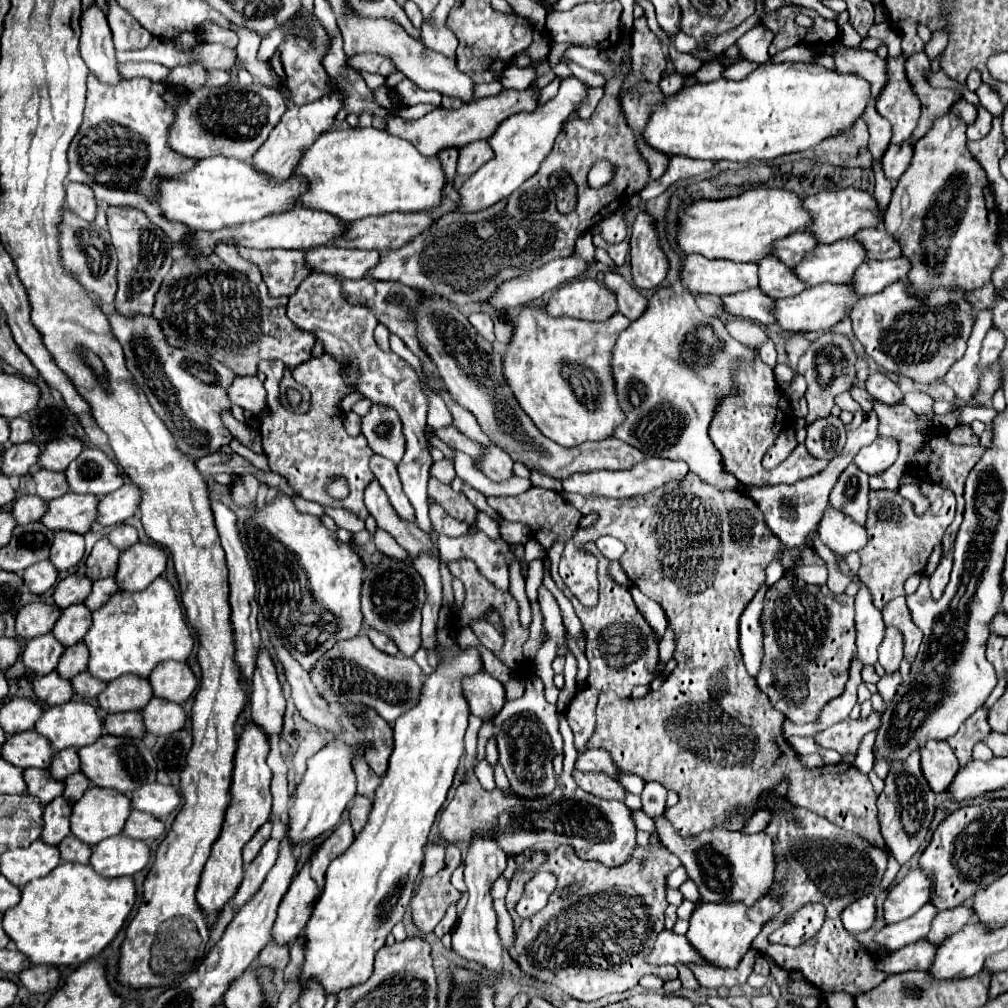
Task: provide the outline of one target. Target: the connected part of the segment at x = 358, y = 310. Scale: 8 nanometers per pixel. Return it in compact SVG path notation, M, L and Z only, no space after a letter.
M312 272L298 290L290 296L288 302L288 318L302 330L312 332L316 340L322 344L324 352L328 352L332 358L336 358L342 364L342 376L344 384L352 386L362 398L368 398L376 404L386 404L398 412L404 424L404 436L406 436L406 454L402 462L398 464L398 474L404 486L404 492L414 508L416 526L430 534L430 538L436 542L436 532L432 532L432 522L428 518L428 470L432 466L430 456L430 444L426 442L422 430L426 426L426 414L428 414L428 396L424 396L424 390L420 388L420 378L412 370L408 362L404 362L396 354L386 354L380 350L380 346L374 340L374 328L378 324L376 316L362 306L348 304L344 300L342 282L329 274Z

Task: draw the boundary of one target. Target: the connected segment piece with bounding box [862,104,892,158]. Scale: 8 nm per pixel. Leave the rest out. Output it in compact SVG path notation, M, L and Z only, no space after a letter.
M868 104L868 112L864 112L862 120L866 122L868 126L868 132L870 132L870 152L874 158L882 158L888 144L890 144L890 136L892 136L892 126L888 124L888 120L884 120L874 104Z

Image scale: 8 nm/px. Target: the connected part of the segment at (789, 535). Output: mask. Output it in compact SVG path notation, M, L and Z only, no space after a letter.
M874 412L866 414L864 416L864 422L848 432L848 440L846 440L846 446L842 450L840 456L836 456L834 460L830 460L828 468L824 472L820 472L818 476L812 476L812 478L806 478L806 480L800 480L798 484L785 485L770 485L757 487L753 486L749 490L749 496L755 501L764 514L764 520L768 522L768 528L774 532L774 536L782 542L782 552L784 550L792 550L792 548L798 548L806 542L806 536L816 528L816 524L820 522L820 516L824 514L824 508L828 506L828 494L830 490L834 488L838 476L844 472L844 468L854 460L854 454L874 442L878 438L878 416Z

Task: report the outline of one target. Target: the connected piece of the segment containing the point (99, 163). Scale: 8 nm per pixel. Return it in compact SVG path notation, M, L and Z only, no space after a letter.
M90 74L84 122L68 150L68 180L100 184L112 192L124 192L126 186L126 192L130 192L130 208L144 210L144 214L148 214L156 224L166 226L166 234L172 240L180 242L180 238L190 230L184 224L162 218L158 206L152 200L154 176L176 178L196 164L192 158L176 154L166 144L166 134L174 120L174 104L176 94L166 84L158 84L148 78L132 78L116 86L108 86L100 84L100 80Z

